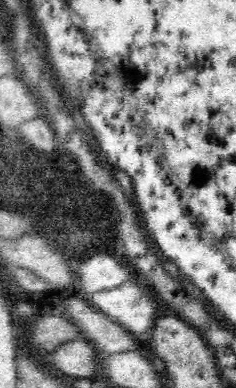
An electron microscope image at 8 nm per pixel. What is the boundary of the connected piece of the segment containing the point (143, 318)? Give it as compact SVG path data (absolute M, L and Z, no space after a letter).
M127 282L111 290L91 293L87 304L129 331L135 341L147 342L151 338L159 304L137 284Z

